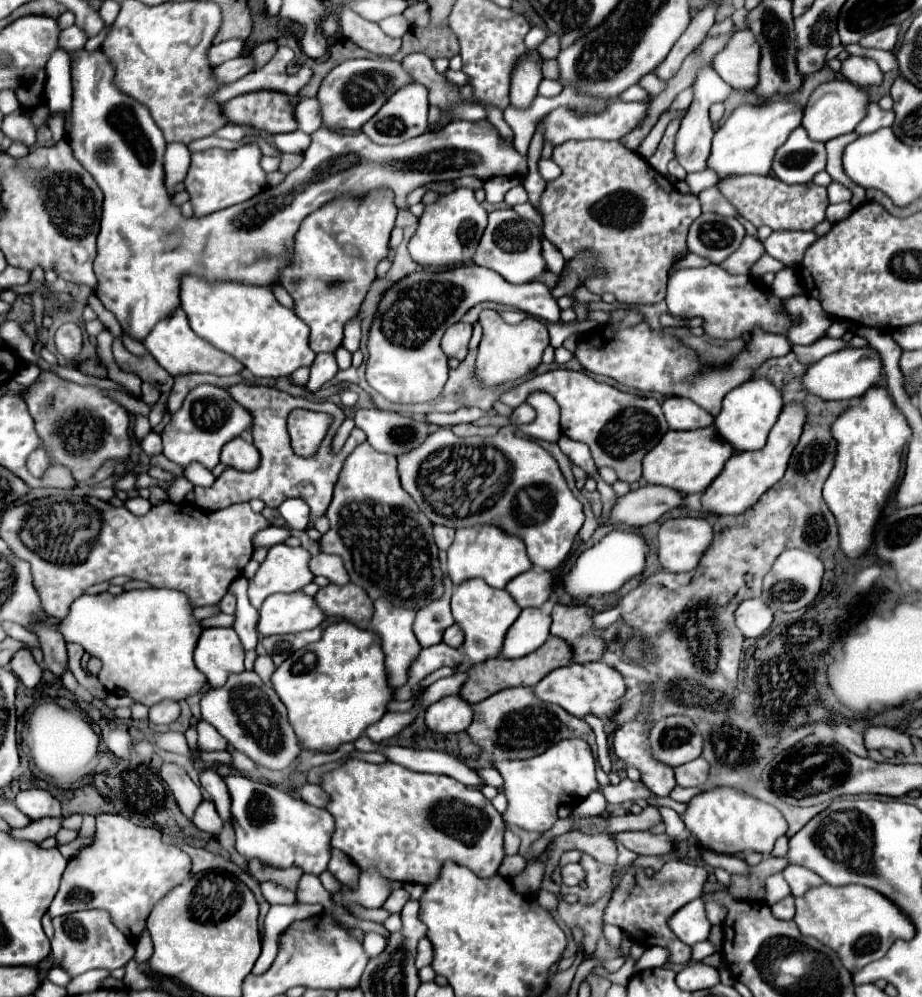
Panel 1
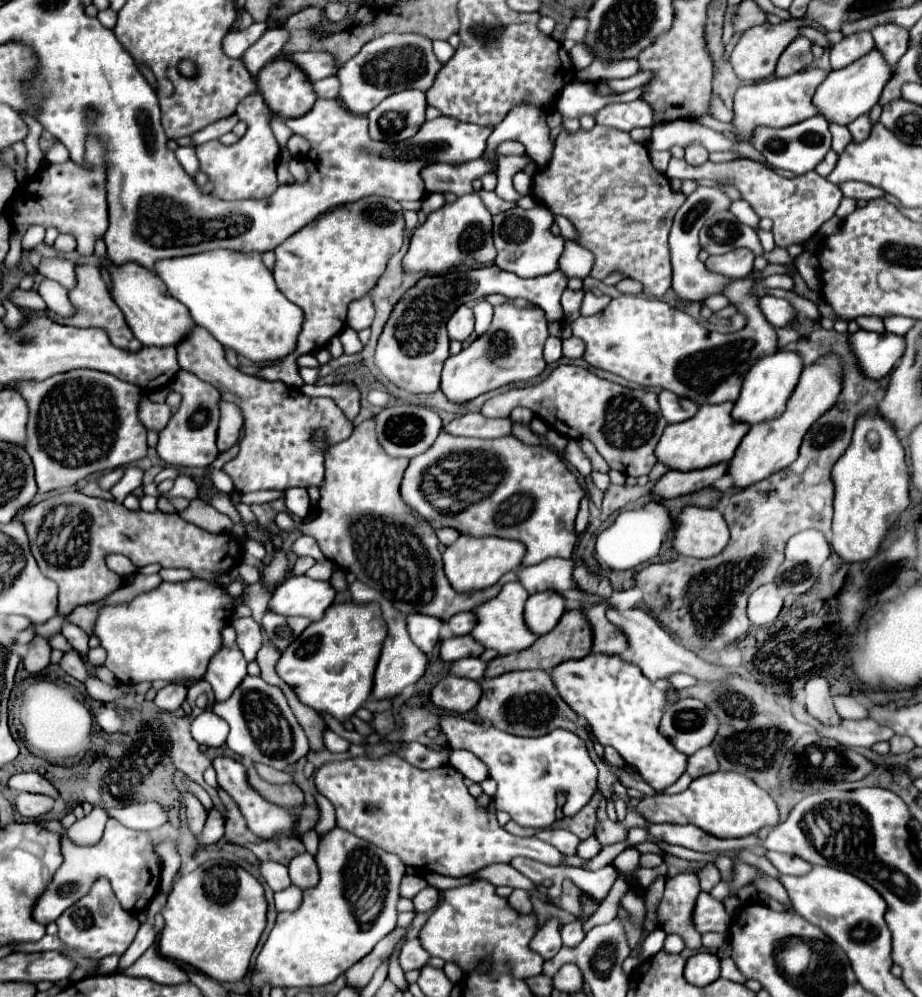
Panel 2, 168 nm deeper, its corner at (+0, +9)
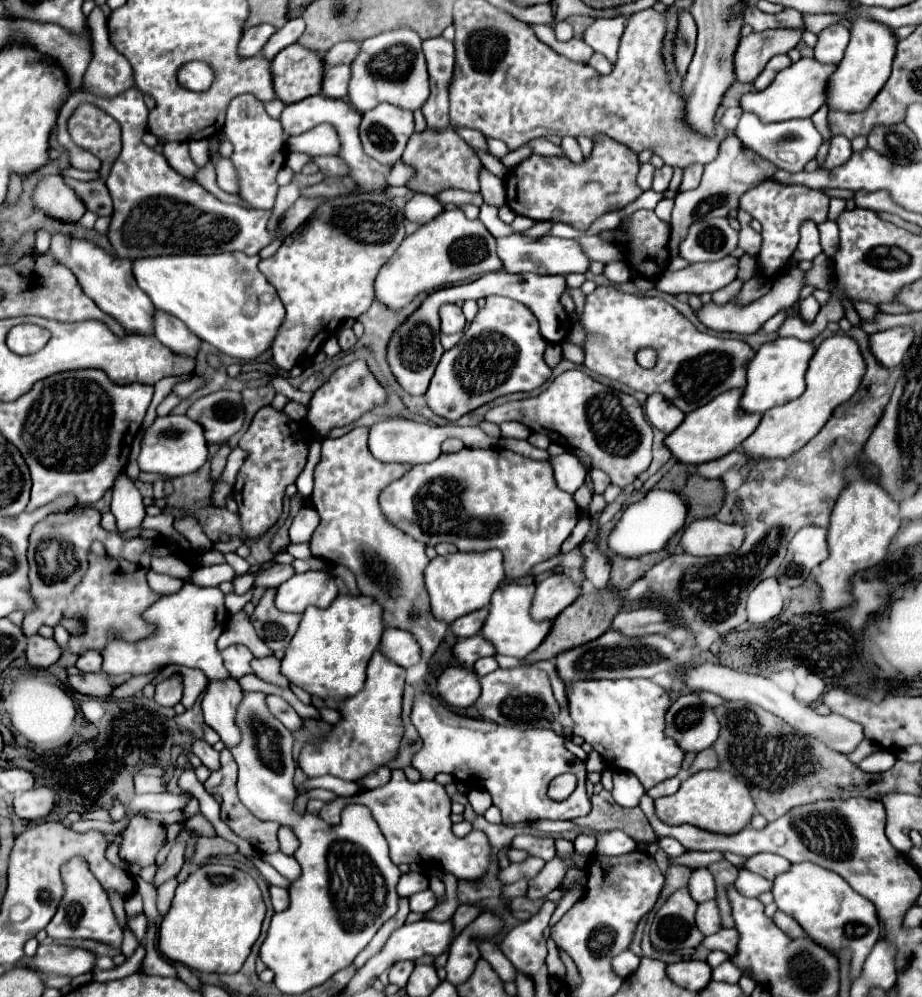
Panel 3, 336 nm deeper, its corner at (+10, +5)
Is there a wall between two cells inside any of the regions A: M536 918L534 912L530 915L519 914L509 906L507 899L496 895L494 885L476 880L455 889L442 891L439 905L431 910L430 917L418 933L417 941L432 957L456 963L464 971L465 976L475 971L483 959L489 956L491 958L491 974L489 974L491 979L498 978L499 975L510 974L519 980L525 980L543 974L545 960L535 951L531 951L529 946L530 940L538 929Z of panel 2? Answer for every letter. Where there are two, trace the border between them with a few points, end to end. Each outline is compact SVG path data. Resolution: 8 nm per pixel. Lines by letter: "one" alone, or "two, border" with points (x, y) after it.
A: one

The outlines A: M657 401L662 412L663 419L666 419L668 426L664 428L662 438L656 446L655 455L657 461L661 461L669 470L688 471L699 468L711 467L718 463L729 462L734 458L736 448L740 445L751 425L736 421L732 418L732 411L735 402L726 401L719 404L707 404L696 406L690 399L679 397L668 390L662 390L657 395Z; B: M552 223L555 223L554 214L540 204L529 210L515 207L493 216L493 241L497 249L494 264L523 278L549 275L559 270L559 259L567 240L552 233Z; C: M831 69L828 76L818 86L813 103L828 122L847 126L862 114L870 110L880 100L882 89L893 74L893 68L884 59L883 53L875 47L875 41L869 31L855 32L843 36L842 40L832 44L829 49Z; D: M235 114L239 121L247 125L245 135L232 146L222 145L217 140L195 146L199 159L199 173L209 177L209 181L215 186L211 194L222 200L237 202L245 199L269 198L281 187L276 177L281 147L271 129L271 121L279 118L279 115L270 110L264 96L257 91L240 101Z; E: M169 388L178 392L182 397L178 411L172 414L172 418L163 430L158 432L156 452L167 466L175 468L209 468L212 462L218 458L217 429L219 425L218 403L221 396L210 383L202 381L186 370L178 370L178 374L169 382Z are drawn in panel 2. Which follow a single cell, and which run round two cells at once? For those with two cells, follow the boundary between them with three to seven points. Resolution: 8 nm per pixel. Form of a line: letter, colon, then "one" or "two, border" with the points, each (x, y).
A: two, border (699, 406), (690, 418), (668, 424)
B: one
C: two, border (874, 47), (858, 58), (855, 58), (846, 66), (830, 69)
D: one
E: one

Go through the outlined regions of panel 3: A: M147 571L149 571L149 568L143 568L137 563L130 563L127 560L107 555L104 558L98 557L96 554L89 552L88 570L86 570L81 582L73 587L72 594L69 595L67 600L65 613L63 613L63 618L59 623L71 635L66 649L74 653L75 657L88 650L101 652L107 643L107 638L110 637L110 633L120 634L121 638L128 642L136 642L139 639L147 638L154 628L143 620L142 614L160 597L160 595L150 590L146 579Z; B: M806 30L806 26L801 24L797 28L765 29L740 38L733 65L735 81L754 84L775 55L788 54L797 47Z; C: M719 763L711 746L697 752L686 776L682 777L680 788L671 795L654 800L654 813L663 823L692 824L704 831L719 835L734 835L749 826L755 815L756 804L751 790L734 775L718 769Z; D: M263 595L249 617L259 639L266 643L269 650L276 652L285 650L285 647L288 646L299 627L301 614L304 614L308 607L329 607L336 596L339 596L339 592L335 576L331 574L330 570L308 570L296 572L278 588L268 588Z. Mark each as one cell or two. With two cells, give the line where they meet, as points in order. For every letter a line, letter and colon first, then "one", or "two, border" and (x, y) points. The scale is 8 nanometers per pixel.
A: two, border (63, 616), (79, 616), (85, 624), (85, 630), (81, 635), (71, 637)
B: one
C: two, border (717, 768), (699, 770), (686, 776)
D: two, border (276, 588), (273, 599), (274, 605), (284, 612), (300, 614)

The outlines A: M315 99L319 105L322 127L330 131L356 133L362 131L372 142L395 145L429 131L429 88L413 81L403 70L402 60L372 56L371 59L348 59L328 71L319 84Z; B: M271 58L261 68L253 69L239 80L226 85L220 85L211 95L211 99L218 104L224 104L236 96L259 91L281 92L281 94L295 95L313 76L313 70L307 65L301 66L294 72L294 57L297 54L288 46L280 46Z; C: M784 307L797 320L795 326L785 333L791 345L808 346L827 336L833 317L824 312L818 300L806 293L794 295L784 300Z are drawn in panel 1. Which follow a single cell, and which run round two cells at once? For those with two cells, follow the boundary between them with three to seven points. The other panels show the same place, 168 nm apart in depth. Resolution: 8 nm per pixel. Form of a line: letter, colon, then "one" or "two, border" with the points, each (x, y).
A: two, border (412, 81), (396, 89), (361, 130)
B: one
C: one

